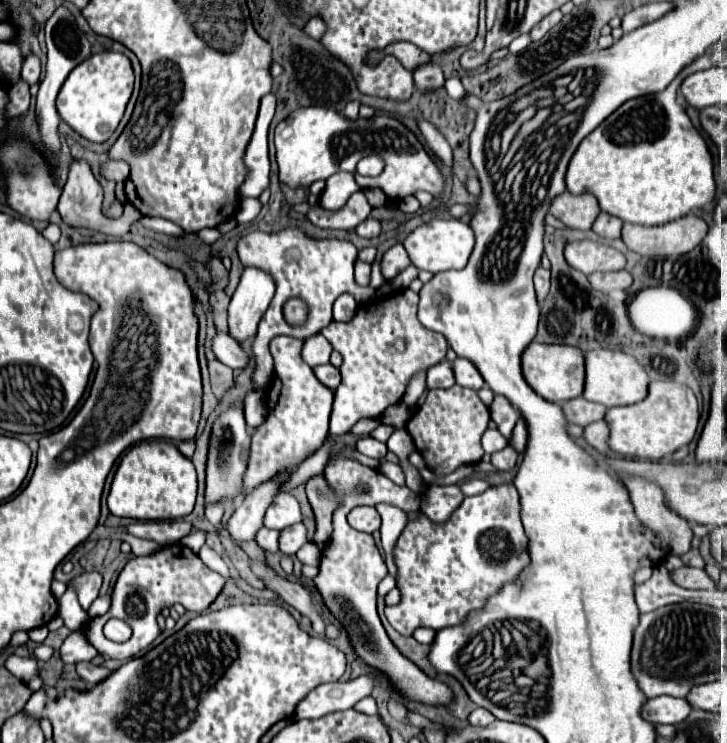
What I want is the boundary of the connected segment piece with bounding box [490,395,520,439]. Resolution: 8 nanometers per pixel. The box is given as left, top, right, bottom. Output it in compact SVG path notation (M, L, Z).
M494 397L492 405L490 405L490 413L492 413L492 421L498 425L500 433L510 439L512 435L512 429L516 425L516 421L520 419L520 413L504 399L504 397Z

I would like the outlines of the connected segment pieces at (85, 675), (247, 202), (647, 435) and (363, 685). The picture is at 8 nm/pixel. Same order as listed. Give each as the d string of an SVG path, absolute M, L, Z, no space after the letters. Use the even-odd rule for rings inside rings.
M80 661L80 663L76 663L76 673L78 673L82 679L86 679L88 685L96 685L98 681L102 681L102 679L106 679L106 677L110 675L110 671L108 671L106 667L98 667L98 665L90 663L90 661Z
M242 199L240 207L238 207L238 213L236 213L236 221L238 223L250 223L258 217L260 209L262 209L260 199Z
M652 381L644 401L626 407L612 407L604 417L610 425L608 445L626 457L660 461L694 439L698 427L698 401L688 385L676 381Z
M360 675L346 683L324 683L316 687L316 691L310 691L310 695L306 695L304 701L300 701L300 705L296 707L296 719L318 719L326 713L350 709L360 699L372 695L372 689L372 675Z

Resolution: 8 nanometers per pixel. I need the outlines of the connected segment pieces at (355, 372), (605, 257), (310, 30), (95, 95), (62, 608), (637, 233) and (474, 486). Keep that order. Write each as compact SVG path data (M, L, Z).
M410 289L374 299L370 303L364 303L348 323L332 321L328 327L324 327L322 335L328 339L328 343L338 351L344 359L340 373L342 383L334 391L334 405L330 415L330 433L332 435L344 435L350 431L350 427L364 419L378 419L382 413L398 403L410 383L410 379L430 369L432 365L446 359L448 343L444 335L426 329L420 325L416 317L418 309L418 295Z
M590 239L568 243L564 255L570 267L584 271L584 275L590 275L594 271L618 271L626 265L626 257L618 249Z
M312 17L312 19L306 23L306 27L304 27L304 31L306 31L312 39L320 39L320 37L324 35L324 29L326 29L326 23L322 23L318 17Z
M104 51L88 57L84 63L72 69L68 79L64 81L56 107L60 117L82 137L104 143L116 131L120 119L124 117L124 109L132 97L134 89L134 71L132 63L126 55Z
M70 585L66 589L66 593L60 597L58 601L58 615L64 619L64 625L70 629L70 631L78 631L90 617L88 613L80 607L78 603L78 595L76 595L76 589Z
M686 215L684 219L676 219L672 223L644 227L634 223L624 223L622 241L628 249L648 255L648 257L672 257L690 253L700 245L706 237L708 225L698 215Z
M468 479L468 481L464 481L464 495L476 495L488 487L490 487L490 483L486 479Z

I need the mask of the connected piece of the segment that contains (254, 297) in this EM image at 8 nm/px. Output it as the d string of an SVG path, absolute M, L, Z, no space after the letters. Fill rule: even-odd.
M244 267L228 307L228 327L236 341L256 335L258 323L274 297L274 279L258 267Z

